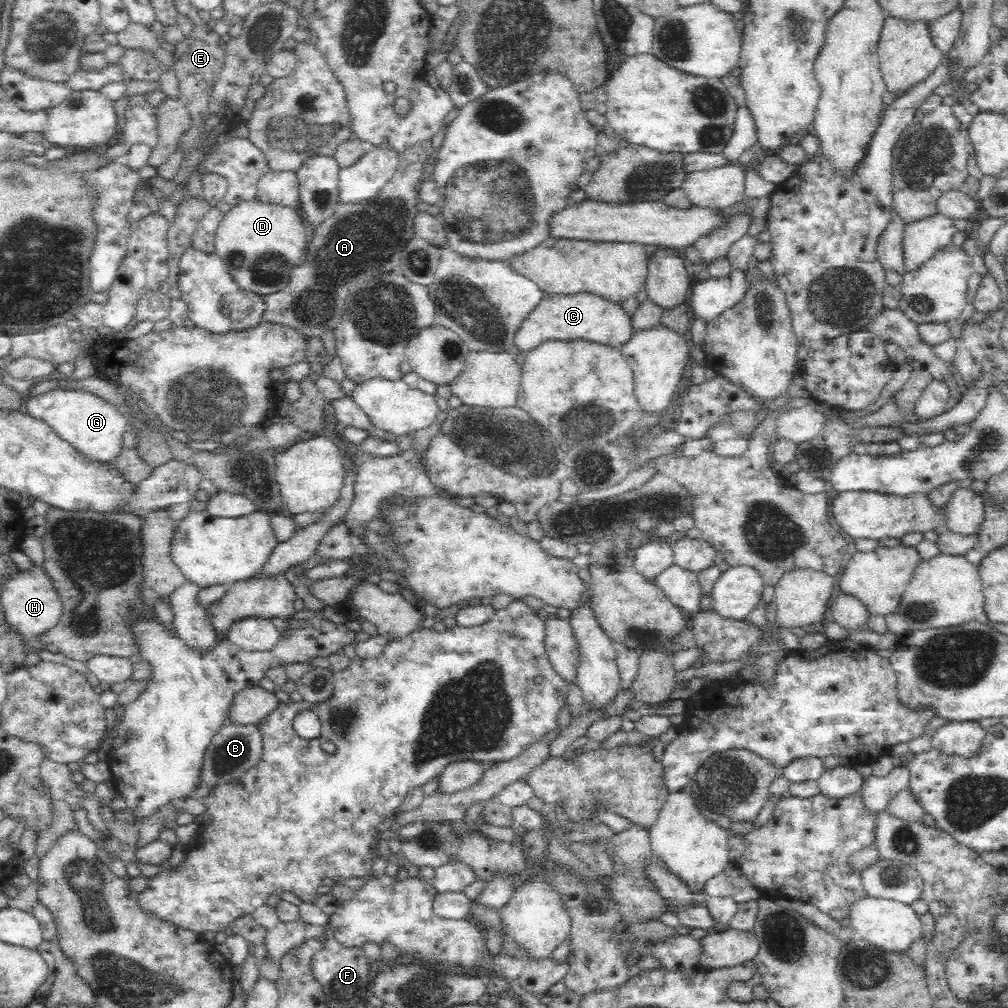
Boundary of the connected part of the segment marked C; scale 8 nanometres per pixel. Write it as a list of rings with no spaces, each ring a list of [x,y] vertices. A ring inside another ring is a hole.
[[[577,292],[572,294],[546,294],[520,326],[515,346],[520,352],[530,352],[547,341],[568,339],[592,340],[614,348],[625,344],[634,332],[632,317],[620,301],[604,298],[598,293]]]

